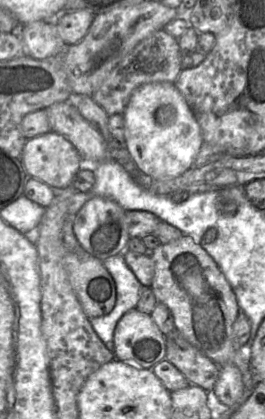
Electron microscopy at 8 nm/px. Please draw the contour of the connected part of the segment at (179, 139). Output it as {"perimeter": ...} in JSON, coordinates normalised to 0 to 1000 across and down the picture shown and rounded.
{"perimeter":[[[657,198],[532,203],[494,224],[460,277],[472,296],[464,346],[528,413],[585,430],[634,430],[728,396],[766,327],[725,263]]]}

